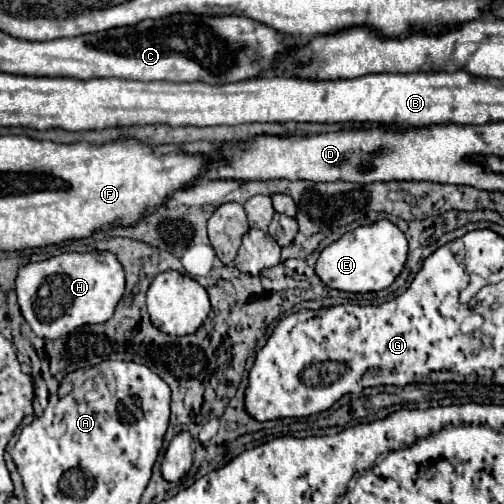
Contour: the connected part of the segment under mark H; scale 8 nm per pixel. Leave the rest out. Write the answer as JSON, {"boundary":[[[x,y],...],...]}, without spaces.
{"boundary":[[[62,252],[42,262],[26,264],[16,276],[16,294],[24,320],[40,338],[58,338],[84,324],[112,318],[124,294],[124,268],[112,252]]]}

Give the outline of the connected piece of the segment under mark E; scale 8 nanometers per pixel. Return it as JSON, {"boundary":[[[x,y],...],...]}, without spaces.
{"boundary":[[[384,218],[372,224],[358,226],[326,246],[318,256],[316,274],[326,286],[342,292],[378,292],[388,288],[402,272],[406,254],[408,240],[404,232]]]}

